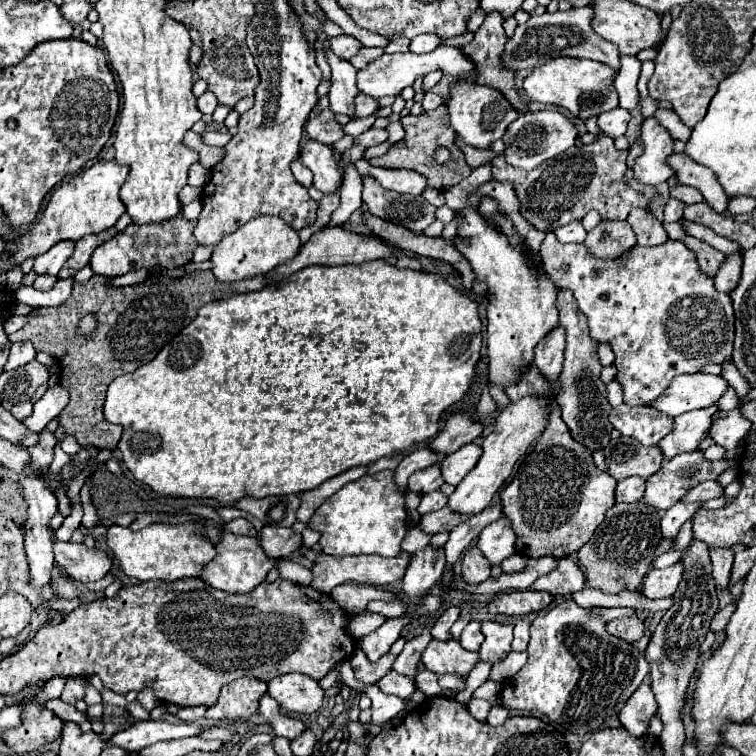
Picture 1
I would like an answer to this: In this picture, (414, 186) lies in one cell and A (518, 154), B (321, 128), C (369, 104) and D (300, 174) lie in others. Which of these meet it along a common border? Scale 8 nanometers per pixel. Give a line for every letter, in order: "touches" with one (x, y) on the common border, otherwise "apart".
A: apart
B: apart
C: apart
D: apart

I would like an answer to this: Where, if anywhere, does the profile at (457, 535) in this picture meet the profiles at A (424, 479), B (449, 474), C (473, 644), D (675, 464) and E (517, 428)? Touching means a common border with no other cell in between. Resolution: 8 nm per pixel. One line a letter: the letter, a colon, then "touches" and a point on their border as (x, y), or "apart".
A: apart
B: apart
C: apart
D: apart
E: touches (480, 512)

